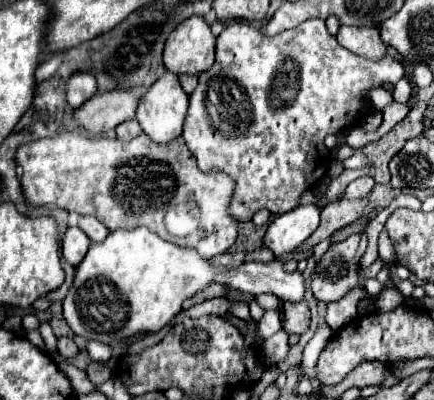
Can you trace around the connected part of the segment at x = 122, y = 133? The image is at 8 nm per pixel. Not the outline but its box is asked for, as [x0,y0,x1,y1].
[115,120,141,140]

